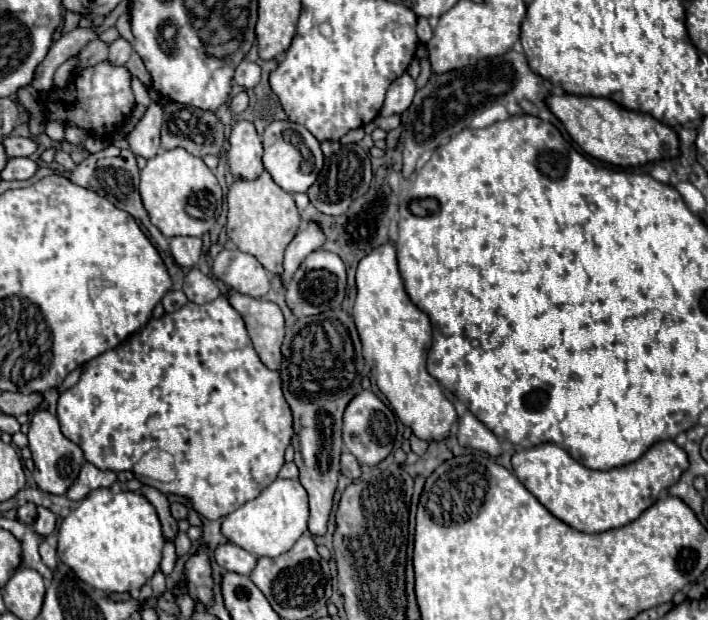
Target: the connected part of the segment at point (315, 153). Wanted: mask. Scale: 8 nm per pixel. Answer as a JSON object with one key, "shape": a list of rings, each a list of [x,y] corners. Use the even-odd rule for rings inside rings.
{"shape":[[[273,121],[263,133],[263,165],[275,179],[275,183],[289,193],[305,193],[317,179],[323,167],[323,153],[319,141],[299,123]]]}

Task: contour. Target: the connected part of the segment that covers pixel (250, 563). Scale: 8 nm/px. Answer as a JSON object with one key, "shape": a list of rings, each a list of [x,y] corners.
{"shape":[[[227,541],[223,545],[217,545],[215,549],[215,561],[219,567],[239,573],[239,575],[249,575],[253,571],[253,567],[257,565],[257,557],[245,549],[241,549],[239,545]]]}

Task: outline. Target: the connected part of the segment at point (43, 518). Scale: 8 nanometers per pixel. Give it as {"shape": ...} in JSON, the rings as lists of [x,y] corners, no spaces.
{"shape":[[[39,507],[39,509],[37,509],[37,519],[35,519],[35,523],[33,523],[33,529],[35,529],[37,535],[49,537],[49,535],[55,531],[55,515],[53,515],[49,509]]]}

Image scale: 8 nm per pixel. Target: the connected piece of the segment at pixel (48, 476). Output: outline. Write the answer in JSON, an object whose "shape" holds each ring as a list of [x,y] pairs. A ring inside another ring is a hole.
{"shape":[[[37,409],[37,413],[33,413],[27,439],[29,439],[29,449],[31,449],[33,461],[35,461],[33,479],[37,481],[37,487],[41,491],[47,491],[47,493],[65,495],[67,489],[75,483],[75,479],[77,479],[77,475],[81,471],[81,465],[85,461],[83,451],[61,433],[57,417],[51,415],[45,409]]]}

